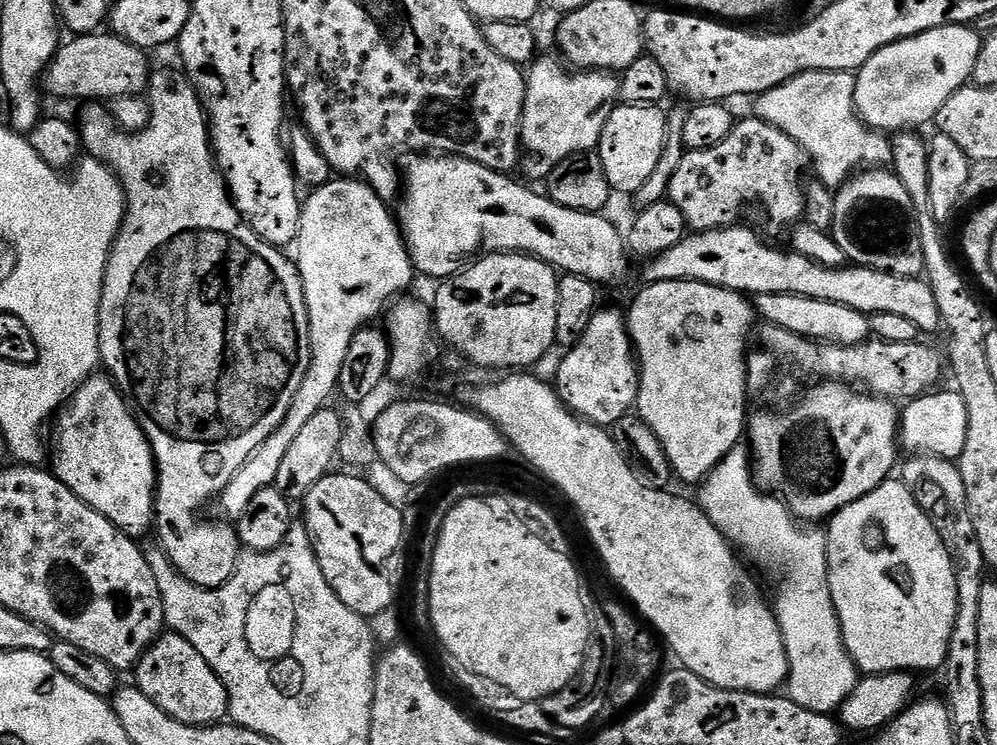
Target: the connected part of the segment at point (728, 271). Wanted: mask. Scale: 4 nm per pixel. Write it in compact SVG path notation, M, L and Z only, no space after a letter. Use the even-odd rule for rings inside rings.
M742 224L712 231L685 234L678 246L651 257L644 268L645 285L658 282L702 282L750 296L796 293L838 302L864 315L897 314L907 318L917 331L934 332L941 327L935 296L928 282L919 277L904 278L884 271L857 266L826 268L795 253L782 252L762 243L761 238Z

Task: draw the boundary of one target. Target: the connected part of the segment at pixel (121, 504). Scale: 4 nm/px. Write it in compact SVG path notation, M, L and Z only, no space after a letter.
M89 376L55 413L55 424L56 457L51 467L57 478L129 536L140 538L148 527L151 529L158 483L156 459L146 434L112 377Z

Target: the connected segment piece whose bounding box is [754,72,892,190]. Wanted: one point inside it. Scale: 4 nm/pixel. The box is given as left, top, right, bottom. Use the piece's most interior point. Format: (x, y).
(818, 109)

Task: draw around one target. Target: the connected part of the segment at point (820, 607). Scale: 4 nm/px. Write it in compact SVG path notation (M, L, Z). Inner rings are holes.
M743 443L733 446L695 492L695 503L728 543L780 579L774 611L788 659L786 695L806 710L835 713L862 676L844 646L834 600L830 598L827 531L797 520L779 498L758 487L749 449Z

